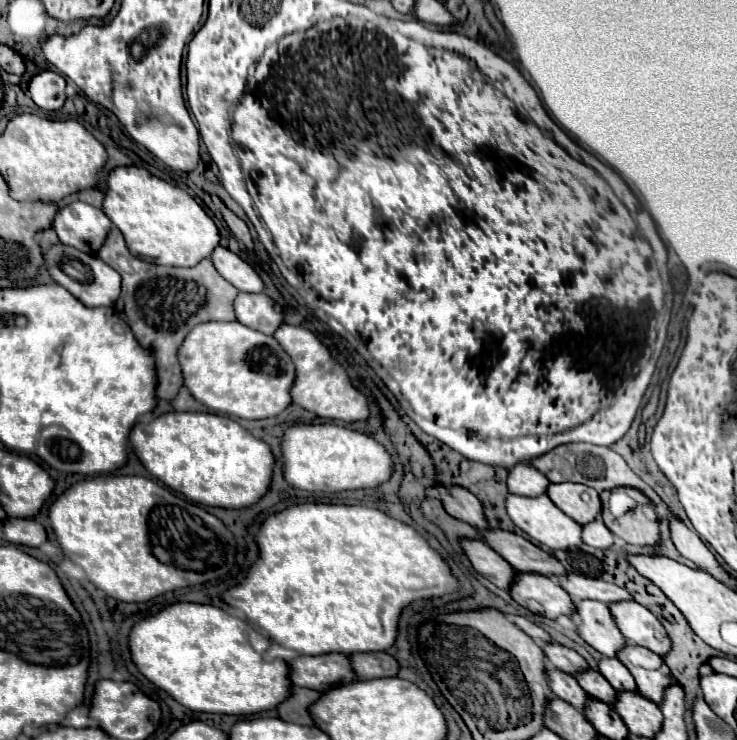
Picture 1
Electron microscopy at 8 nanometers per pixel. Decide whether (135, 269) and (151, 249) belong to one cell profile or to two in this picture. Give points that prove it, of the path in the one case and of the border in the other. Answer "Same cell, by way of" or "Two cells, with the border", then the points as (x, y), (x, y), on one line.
Two cells, with the border (120, 231), (124, 234), (125, 244), (127, 244), (128, 249), (136, 257), (141, 258), (141, 260), (149, 260), (149, 262), (161, 266), (186, 268)

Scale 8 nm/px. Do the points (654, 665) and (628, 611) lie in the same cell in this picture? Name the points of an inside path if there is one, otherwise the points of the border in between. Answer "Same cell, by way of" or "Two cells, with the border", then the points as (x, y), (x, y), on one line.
Two cells, with the border (627, 642), (633, 643), (634, 645), (645, 647), (646, 649), (650, 649), (650, 651), (653, 651), (654, 653), (663, 656)

